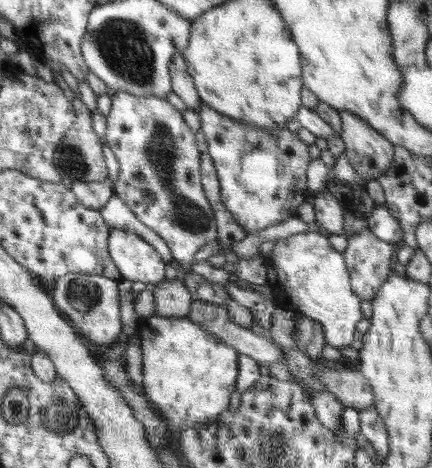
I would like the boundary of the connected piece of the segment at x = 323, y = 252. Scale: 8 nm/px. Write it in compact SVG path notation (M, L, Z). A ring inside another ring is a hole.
M311 230L277 240L267 265L268 284L274 288L272 293L276 306L320 322L326 344L338 350L350 346L353 336L357 334L357 322L364 317L360 299L350 288L350 274L343 253L335 250L328 238L319 231Z

